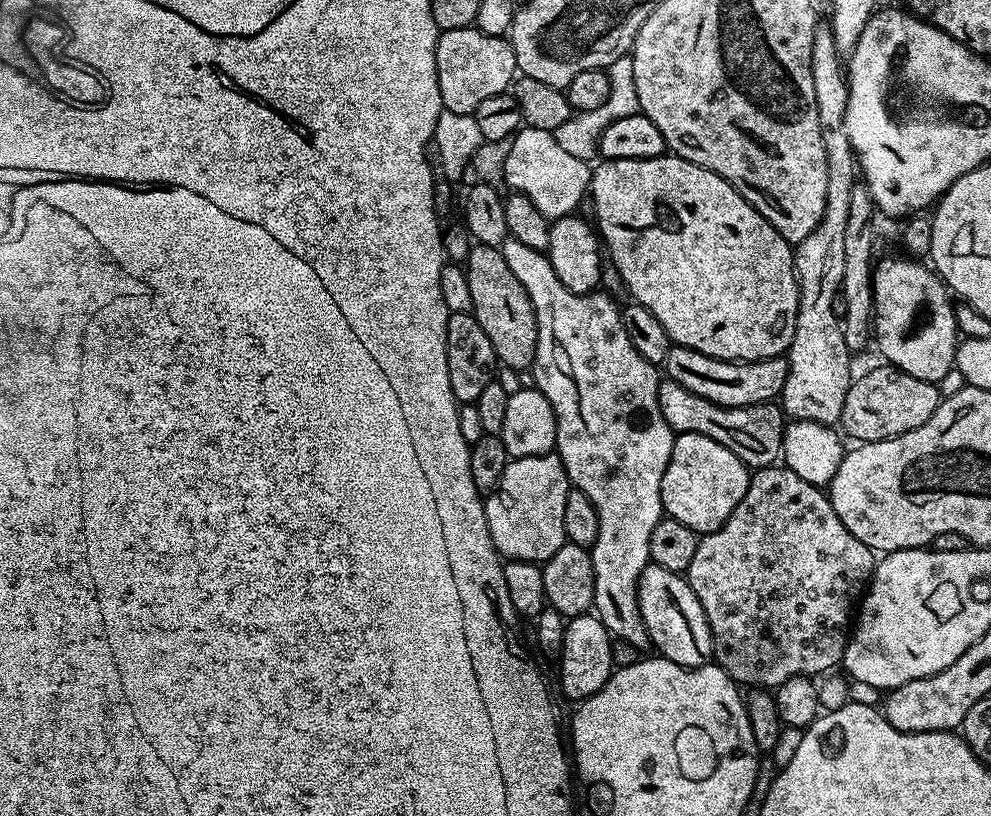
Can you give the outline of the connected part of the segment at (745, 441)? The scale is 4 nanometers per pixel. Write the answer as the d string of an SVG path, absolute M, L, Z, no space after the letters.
M664 378L658 386L658 406L662 410L662 418L666 418L673 433L706 434L706 438L714 438L714 442L722 442L726 450L738 454L740 461L748 465L749 469L766 468L781 459L780 447L784 441L786 417L775 403L723 408L686 390L686 386L678 386L678 382Z

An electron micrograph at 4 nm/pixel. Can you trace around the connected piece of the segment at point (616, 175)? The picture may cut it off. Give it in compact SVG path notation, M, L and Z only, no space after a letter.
M665 154L658 158L646 158L645 160L604 160L600 162L597 168L593 167L590 172L590 204L592 200L592 208L596 211L595 227L598 229L599 235L602 237L603 247L612 255L612 264L616 267L618 275L624 279L624 284L628 287L628 292L633 301L642 306L646 306L646 310L650 310L650 314L654 314L654 318L658 318L658 322L662 322L662 330L666 330L666 334L672 340L673 345L689 348L690 350L698 350L698 354L706 354L715 360L730 360L733 362L747 362L749 360L769 360L771 356L784 356L788 348L792 344L794 338L794 326L796 325L796 315L798 314L798 298L800 297L800 287L796 281L796 265L794 263L794 248L789 242L754 208L748 204L746 198L742 196L735 186L729 181L722 179L718 174L712 173L710 170L704 169L702 166L695 165L694 162L686 161L678 155Z

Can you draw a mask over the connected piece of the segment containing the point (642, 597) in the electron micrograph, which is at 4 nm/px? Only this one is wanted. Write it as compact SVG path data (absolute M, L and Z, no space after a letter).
M650 562L639 578L639 610L655 651L684 668L700 668L713 659L713 638L705 611L687 579Z

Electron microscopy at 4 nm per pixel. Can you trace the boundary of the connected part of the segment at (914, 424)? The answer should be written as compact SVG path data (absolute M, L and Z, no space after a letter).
M881 365L853 379L845 405L842 406L839 429L845 437L850 436L857 443L884 441L917 429L934 414L942 399L936 384L914 378L892 365Z

